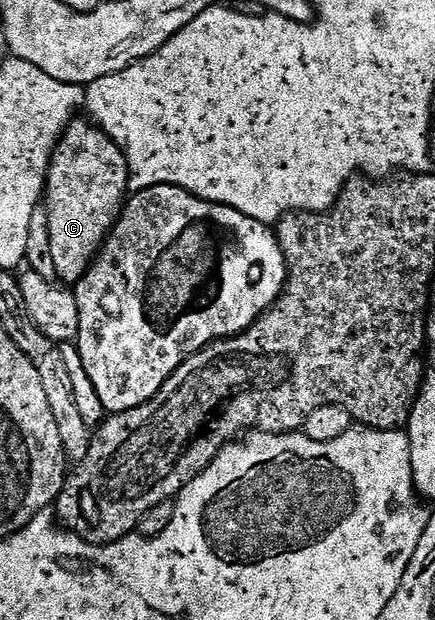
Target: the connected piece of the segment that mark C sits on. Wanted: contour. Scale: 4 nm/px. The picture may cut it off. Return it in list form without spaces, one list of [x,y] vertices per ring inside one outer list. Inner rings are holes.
[[[79,116],[65,127],[48,164],[45,191],[53,268],[60,283],[74,284],[87,275],[87,269],[123,213],[130,180],[126,153],[100,126]]]

